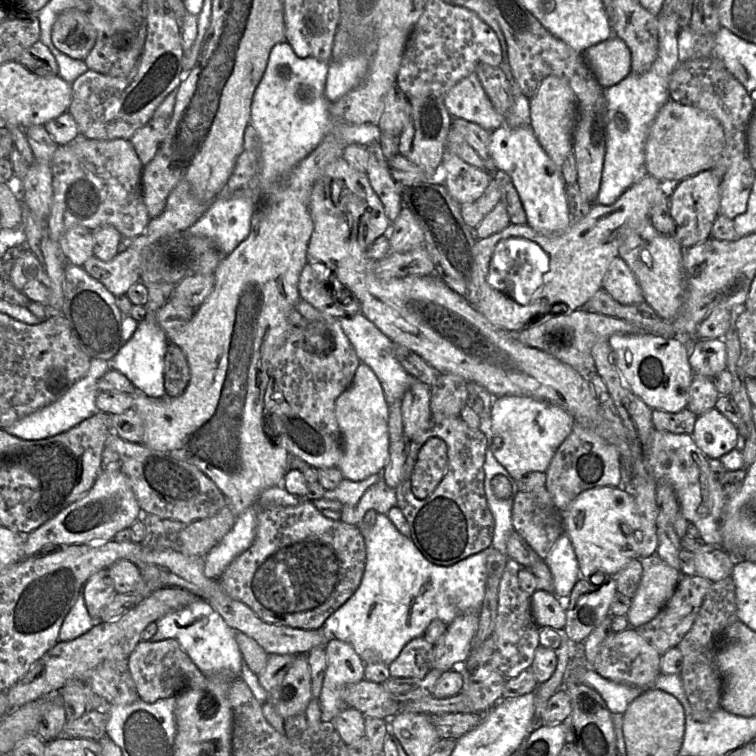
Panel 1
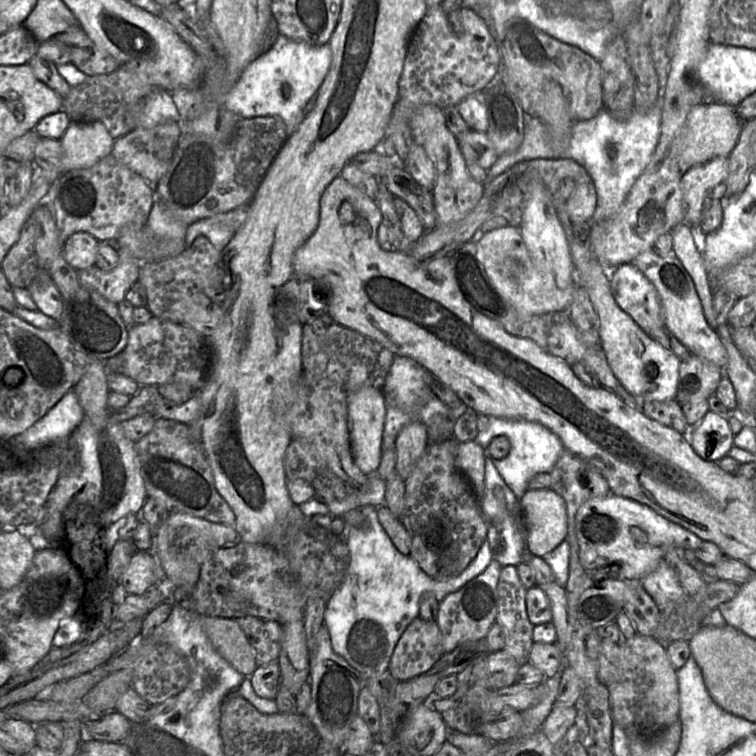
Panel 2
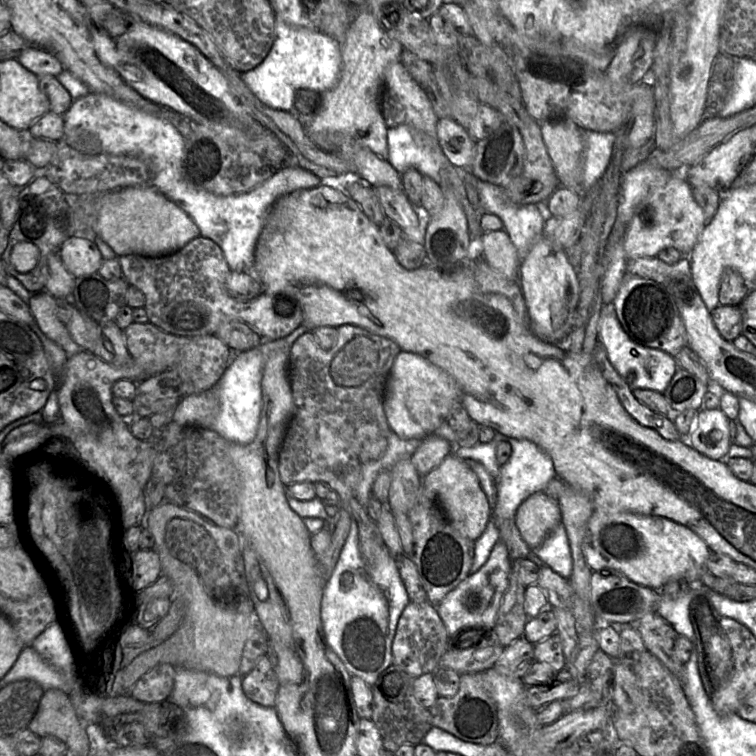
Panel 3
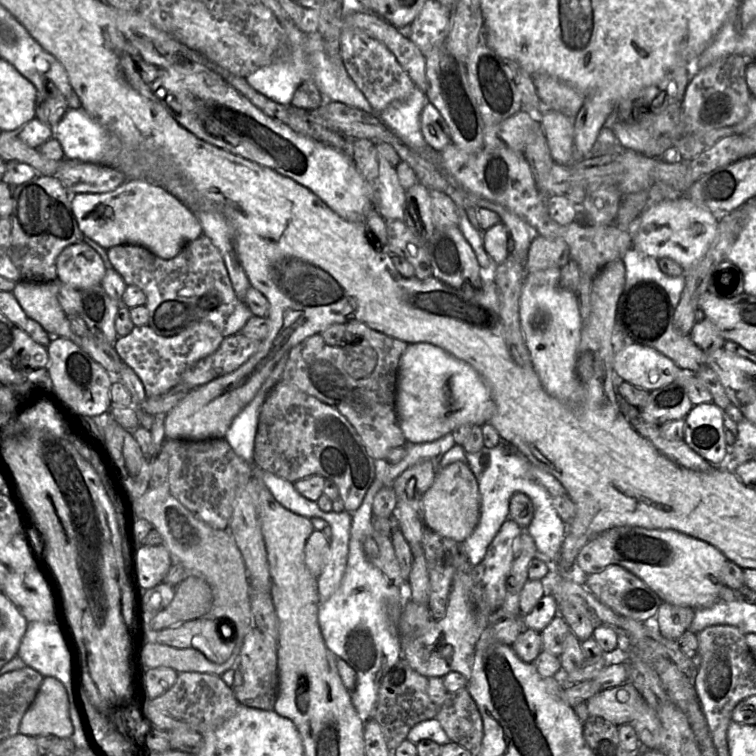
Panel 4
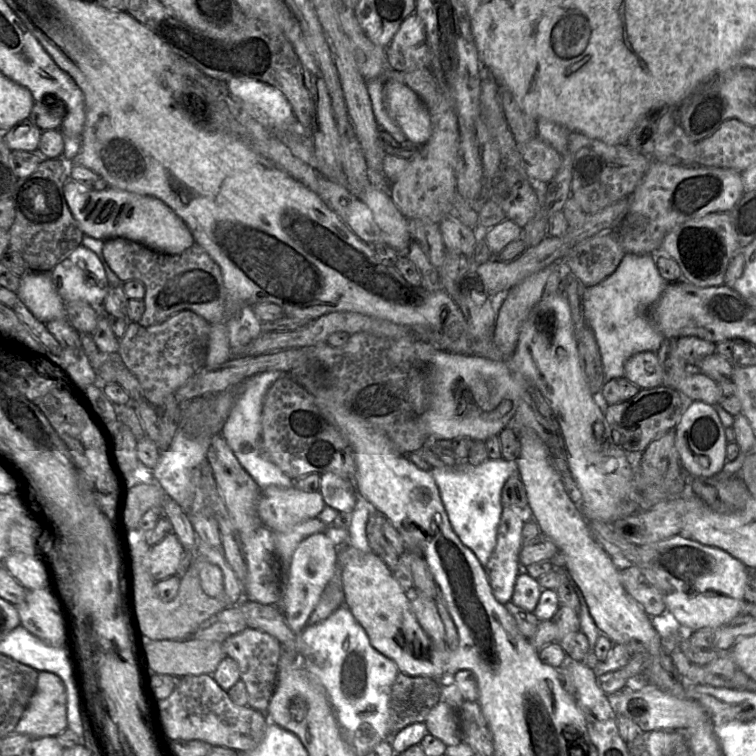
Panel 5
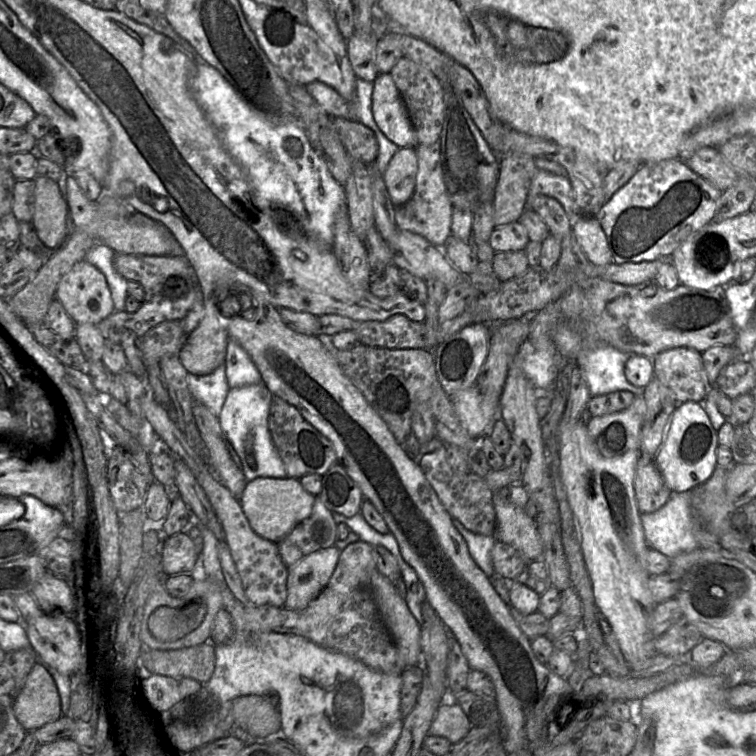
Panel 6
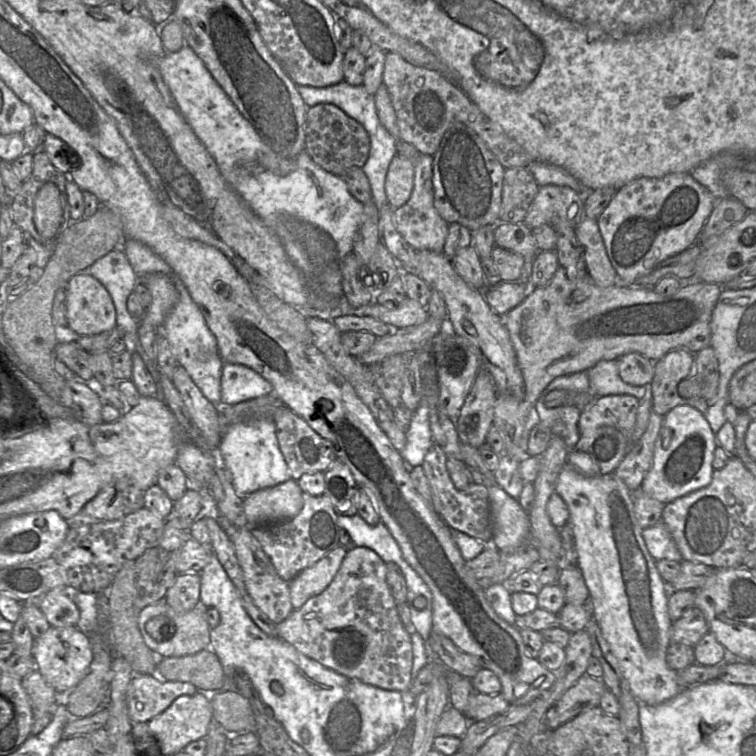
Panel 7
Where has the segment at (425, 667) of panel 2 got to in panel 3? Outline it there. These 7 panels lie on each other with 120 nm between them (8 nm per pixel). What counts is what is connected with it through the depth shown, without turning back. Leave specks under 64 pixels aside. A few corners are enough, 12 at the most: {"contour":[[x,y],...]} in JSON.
{"contour":[[410,601],[392,664],[434,673],[449,638],[434,605]]}

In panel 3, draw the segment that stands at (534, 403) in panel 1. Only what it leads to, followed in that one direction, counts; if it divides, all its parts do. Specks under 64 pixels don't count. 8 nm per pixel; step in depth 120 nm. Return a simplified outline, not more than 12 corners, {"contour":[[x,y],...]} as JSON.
{"contour":[[508,436],[494,519],[515,519],[522,501],[556,477],[535,443]]}

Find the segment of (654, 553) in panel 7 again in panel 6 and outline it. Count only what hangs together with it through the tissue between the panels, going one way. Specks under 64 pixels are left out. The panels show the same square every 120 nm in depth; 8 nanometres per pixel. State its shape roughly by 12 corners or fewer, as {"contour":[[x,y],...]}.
{"contour":[[691,490],[640,513],[650,548],[672,559],[699,547]]}

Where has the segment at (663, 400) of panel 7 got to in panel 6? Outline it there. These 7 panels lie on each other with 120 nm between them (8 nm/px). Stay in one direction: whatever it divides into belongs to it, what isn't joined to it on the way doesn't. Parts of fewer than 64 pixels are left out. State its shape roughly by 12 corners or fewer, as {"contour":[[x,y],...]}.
{"contour":[[677,347],[651,358],[653,377],[677,403],[710,389],[700,352]]}

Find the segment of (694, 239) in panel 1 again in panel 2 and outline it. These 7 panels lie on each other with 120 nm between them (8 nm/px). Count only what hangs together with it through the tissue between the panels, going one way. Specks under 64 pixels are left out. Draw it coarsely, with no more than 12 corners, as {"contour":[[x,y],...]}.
{"contour":[[727,157],[683,173],[683,223],[700,228],[726,196]]}

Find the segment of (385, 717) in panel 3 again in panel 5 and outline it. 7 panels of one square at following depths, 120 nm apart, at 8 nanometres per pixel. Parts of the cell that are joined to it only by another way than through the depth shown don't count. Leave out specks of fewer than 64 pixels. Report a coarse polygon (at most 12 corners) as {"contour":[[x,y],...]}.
{"contour":[[399,672],[389,698],[390,739],[424,722],[439,679]]}

